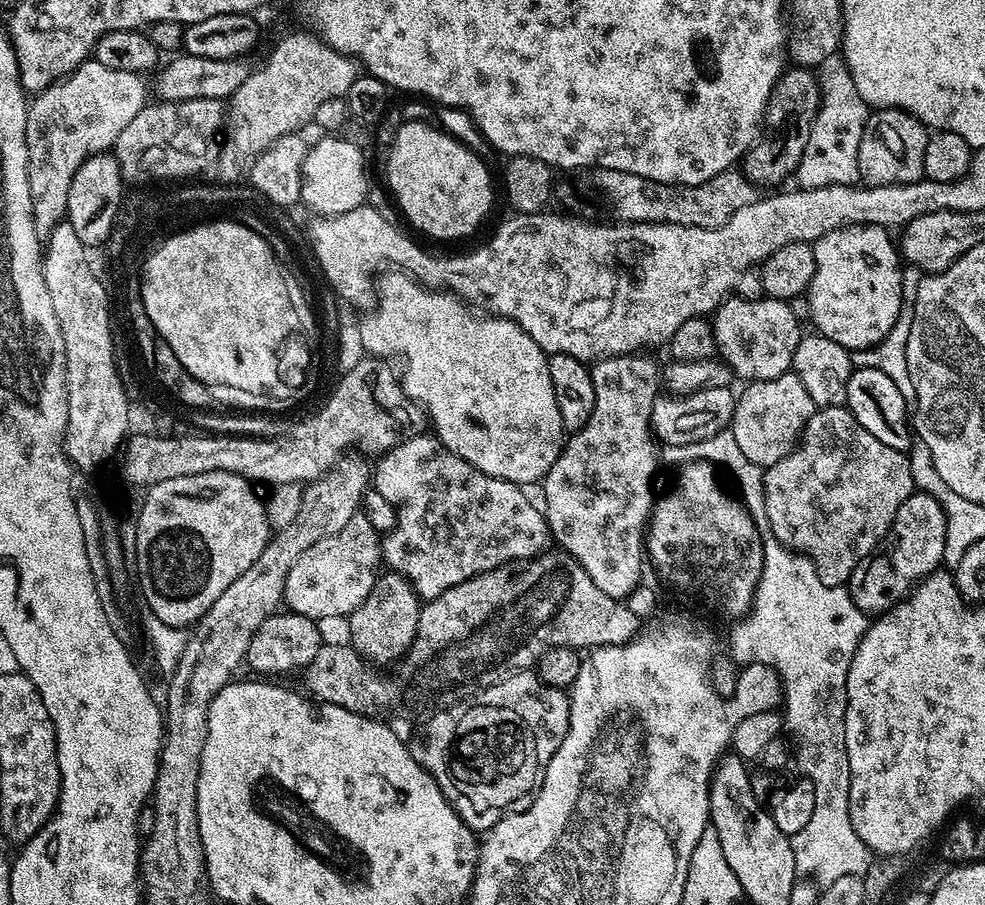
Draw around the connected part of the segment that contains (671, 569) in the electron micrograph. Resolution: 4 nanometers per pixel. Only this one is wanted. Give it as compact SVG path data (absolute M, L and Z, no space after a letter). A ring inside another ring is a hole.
M687 461L677 472L674 488L653 505L645 551L661 578L694 594L712 612L735 622L748 615L762 578L764 540L743 500L732 496L716 477L717 465Z

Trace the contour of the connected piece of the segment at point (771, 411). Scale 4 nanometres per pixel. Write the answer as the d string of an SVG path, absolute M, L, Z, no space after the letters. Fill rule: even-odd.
M789 371L778 378L769 380L754 380L743 385L744 393L736 396L736 409L732 415L730 431L734 434L734 439L738 441L738 446L750 462L754 462L758 467L766 469L774 466L786 454L793 452L800 443L800 436L804 432L804 423L815 414L817 406L806 394L806 386L802 386L802 378L798 378L796 373Z

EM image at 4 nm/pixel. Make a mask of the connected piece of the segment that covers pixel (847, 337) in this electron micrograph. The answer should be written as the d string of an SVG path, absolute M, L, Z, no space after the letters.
M848 224L812 244L816 269L806 293L810 324L830 342L849 350L866 349L890 334L903 305L903 267L901 253L888 236L889 229L873 224Z

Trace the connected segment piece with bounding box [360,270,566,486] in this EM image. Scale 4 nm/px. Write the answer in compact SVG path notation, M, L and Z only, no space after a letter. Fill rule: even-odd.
M403 270L385 271L375 281L374 296L374 307L365 315L369 316L366 318L364 316L360 320L364 351L369 357L401 356L404 359L402 387L409 400L415 402L427 413L431 431L436 439L444 443L454 454L458 454L458 458L462 458L478 470L482 470L482 474L490 474L494 478L509 480L521 486L543 481L545 474L550 470L550 466L554 466L554 462L564 449L566 429L562 422L562 414L558 414L558 398L554 398L554 386L550 382L548 356L538 346L538 342L534 342L534 338L530 338L530 334L526 334L526 330L522 330L514 321L506 319L505 316L481 314L469 307L465 301L455 296L453 292L427 287Z

